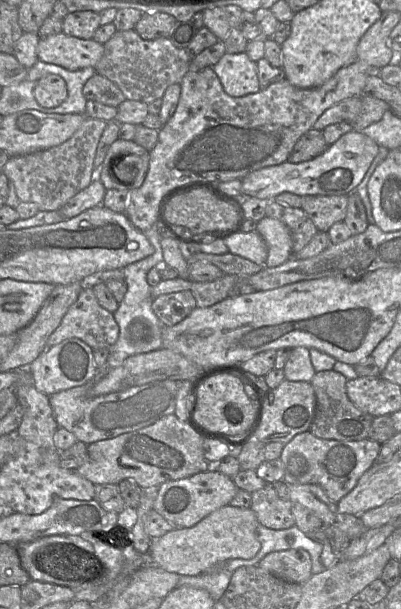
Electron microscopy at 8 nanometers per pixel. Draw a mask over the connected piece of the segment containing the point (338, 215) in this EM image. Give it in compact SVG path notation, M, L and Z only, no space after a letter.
M347 195L303 196L301 209L320 232L328 232L333 224L344 221L347 206Z

